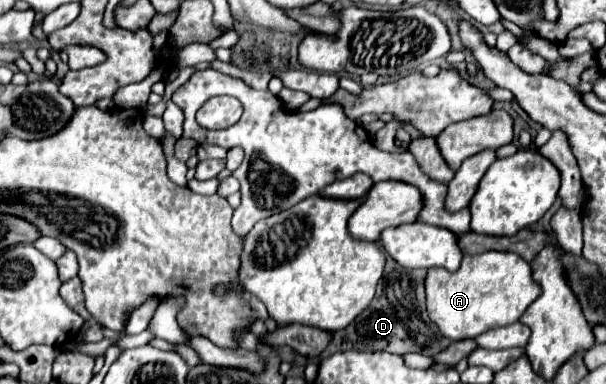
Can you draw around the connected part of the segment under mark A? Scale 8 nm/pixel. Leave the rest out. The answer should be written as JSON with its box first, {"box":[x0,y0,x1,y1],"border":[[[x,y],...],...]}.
{"box":[426,251,540,341],"border":[[[488,251],[482,255],[466,255],[456,273],[448,273],[446,269],[428,269],[426,275],[426,311],[430,319],[438,325],[440,333],[452,341],[460,339],[476,339],[472,333],[484,333],[494,327],[506,327],[508,323],[516,323],[524,309],[540,295],[538,283],[530,277],[530,265],[514,253]]]}

